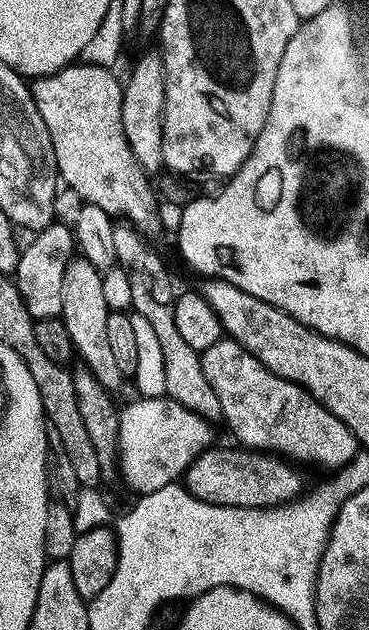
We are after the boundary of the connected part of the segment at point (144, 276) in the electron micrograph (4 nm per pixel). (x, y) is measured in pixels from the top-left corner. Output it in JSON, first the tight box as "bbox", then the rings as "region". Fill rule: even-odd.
{"bbox":[113,224,223,423],"region":[[[115,224],[113,226],[113,237],[116,263],[121,269],[127,271],[129,288],[133,291],[131,310],[136,314],[145,316],[145,320],[149,320],[153,333],[156,334],[157,341],[161,344],[161,357],[165,360],[166,397],[172,398],[174,402],[181,404],[209,423],[218,423],[223,416],[221,412],[221,400],[217,400],[217,392],[213,392],[213,384],[209,384],[209,380],[205,380],[205,372],[201,368],[201,360],[199,359],[200,353],[185,344],[184,337],[177,332],[177,325],[174,319],[177,290],[171,287],[171,274],[167,271],[167,266],[163,263],[162,256],[147,243],[150,241],[130,224]]]}

